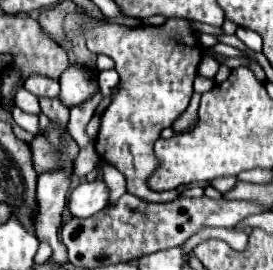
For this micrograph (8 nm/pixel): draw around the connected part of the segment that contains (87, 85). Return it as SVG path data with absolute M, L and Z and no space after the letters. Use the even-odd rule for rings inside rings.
M70 65L68 71L64 71L64 75L60 75L58 83L60 83L60 97L58 99L68 109L84 103L98 87L92 73L80 65Z

